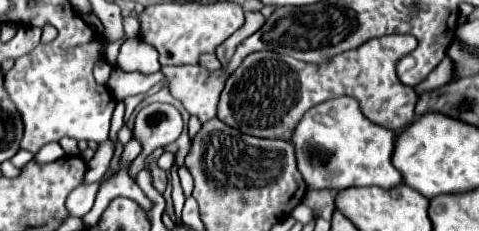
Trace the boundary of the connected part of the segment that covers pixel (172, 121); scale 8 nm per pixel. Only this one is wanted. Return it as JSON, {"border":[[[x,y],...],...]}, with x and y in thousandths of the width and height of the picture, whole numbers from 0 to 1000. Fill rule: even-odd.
{"border":[[[315,446],[299,463],[278,550],[278,593],[286,593],[299,619],[299,654],[273,714],[273,766],[282,775],[286,740],[299,732],[303,680],[319,662],[324,636],[344,636],[370,610],[378,567],[382,567],[382,515],[361,455]]]}

